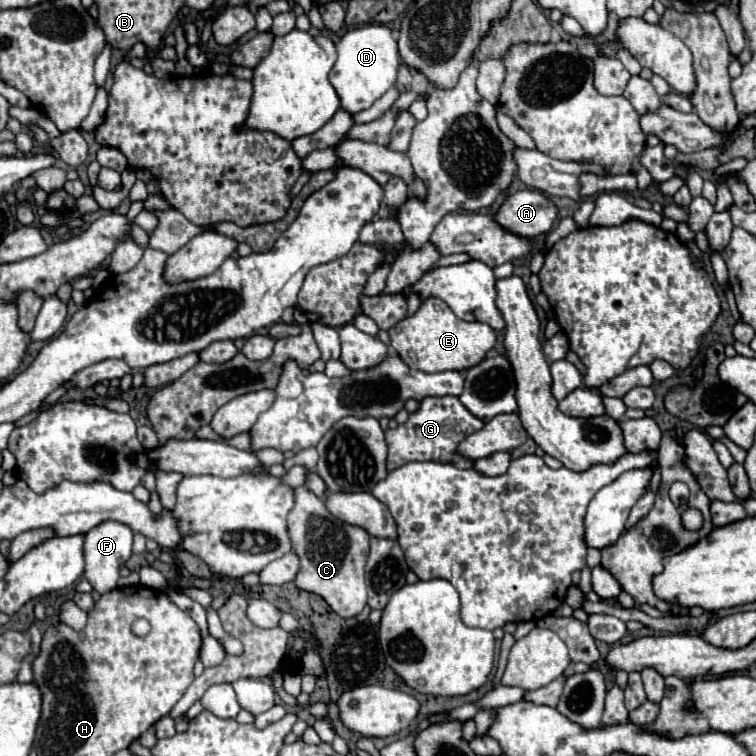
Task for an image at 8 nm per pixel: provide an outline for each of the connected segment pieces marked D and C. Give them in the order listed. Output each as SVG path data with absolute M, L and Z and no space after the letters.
M366 24L362 28L348 30L336 44L338 60L330 72L330 82L340 96L340 104L350 114L358 114L372 106L390 86L396 84L400 54L398 42L392 36L392 30L384 24Z
M304 486L296 488L296 504L288 514L288 532L294 544L294 552L300 556L300 570L294 580L296 586L300 590L322 596L342 618L360 614L366 606L364 566L368 560L368 532L334 518L326 510L324 500L316 498Z

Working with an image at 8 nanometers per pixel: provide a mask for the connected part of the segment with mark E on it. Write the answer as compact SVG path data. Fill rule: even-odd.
M426 298L416 314L406 316L388 330L390 346L412 368L422 372L468 370L496 344L496 332L484 322L464 322L440 298Z

